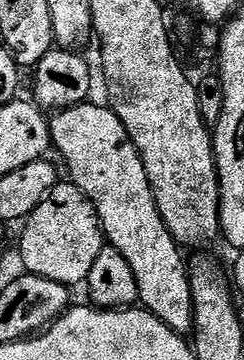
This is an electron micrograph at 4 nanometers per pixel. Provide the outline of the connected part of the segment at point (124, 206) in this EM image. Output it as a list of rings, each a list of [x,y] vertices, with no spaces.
[[[86,101],[58,110],[49,119],[49,137],[65,158],[68,178],[93,203],[108,246],[127,259],[135,273],[138,300],[163,325],[185,337],[193,330],[191,271],[157,208],[143,161],[119,117],[108,105]]]

